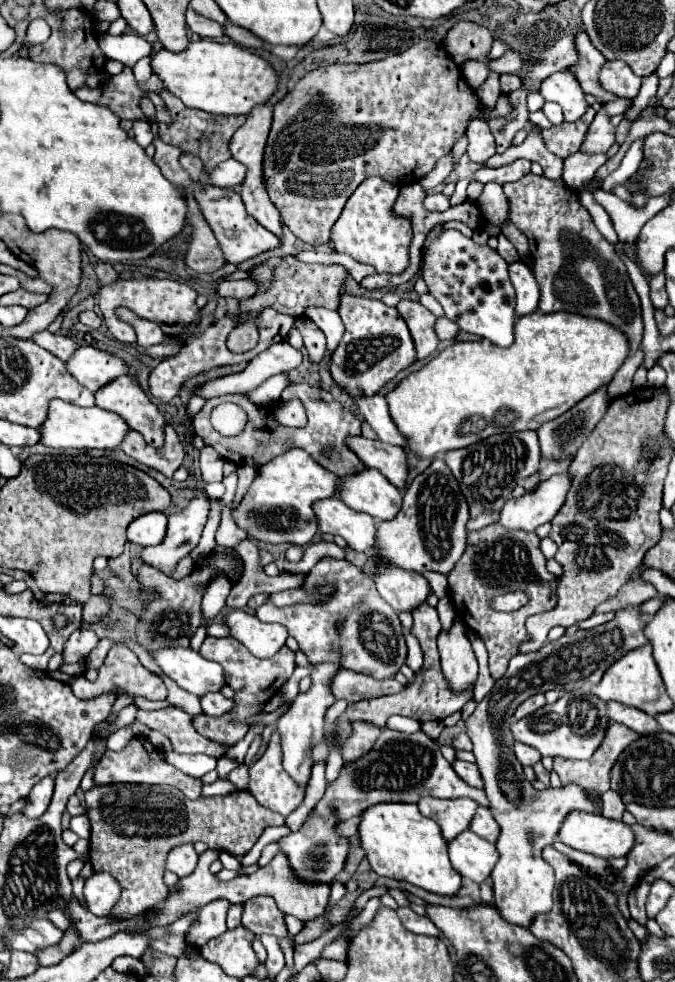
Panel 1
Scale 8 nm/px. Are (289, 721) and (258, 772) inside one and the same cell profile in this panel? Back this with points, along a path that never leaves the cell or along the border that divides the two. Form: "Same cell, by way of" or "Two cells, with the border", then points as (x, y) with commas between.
Two cells, with the border (276, 730), (281, 736), (283, 767), (291, 776), (291, 779), (294, 779), (298, 784), (306, 788)

